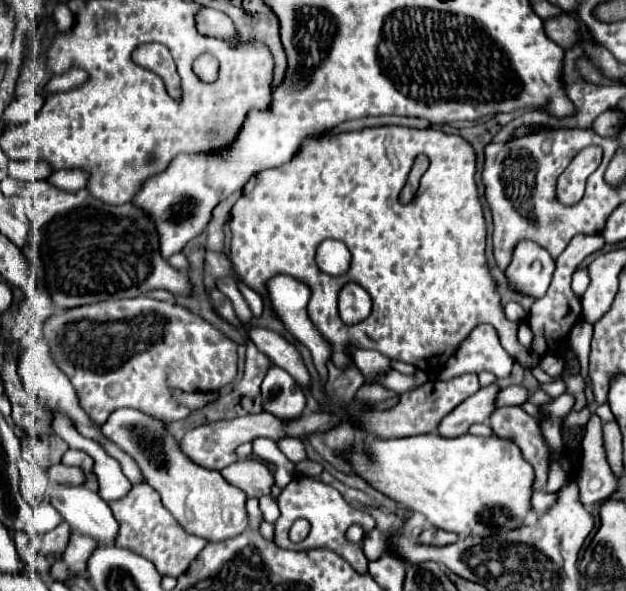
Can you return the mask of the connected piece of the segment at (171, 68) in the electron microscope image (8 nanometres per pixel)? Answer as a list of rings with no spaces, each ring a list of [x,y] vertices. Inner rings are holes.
[[[140,44],[134,52],[132,52],[132,60],[142,66],[148,68],[152,72],[156,72],[158,76],[162,76],[162,80],[166,82],[168,94],[174,100],[180,100],[182,96],[182,86],[180,86],[180,76],[176,72],[174,60],[168,52],[166,46],[162,44]]]

